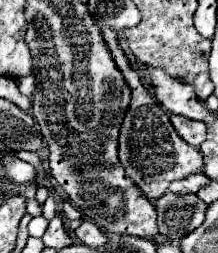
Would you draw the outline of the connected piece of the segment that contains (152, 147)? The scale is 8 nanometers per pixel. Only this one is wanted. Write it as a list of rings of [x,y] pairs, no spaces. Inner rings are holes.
[[[112,37],[112,45],[108,45],[108,49],[116,61],[116,67],[124,73],[124,81],[128,83],[128,87],[132,91],[132,101],[130,101],[130,107],[128,107],[122,127],[120,127],[118,159],[120,159],[120,165],[124,165],[126,177],[132,179],[140,187],[142,195],[146,195],[150,201],[154,201],[160,195],[164,195],[164,191],[168,189],[168,185],[172,181],[178,181],[182,177],[188,177],[188,175],[200,171],[202,169],[202,153],[196,151],[194,147],[190,147],[186,141],[182,141],[182,137],[174,131],[174,127],[168,119],[170,117],[168,111],[144,89],[138,73],[130,67],[128,57],[120,49],[118,37]]]

